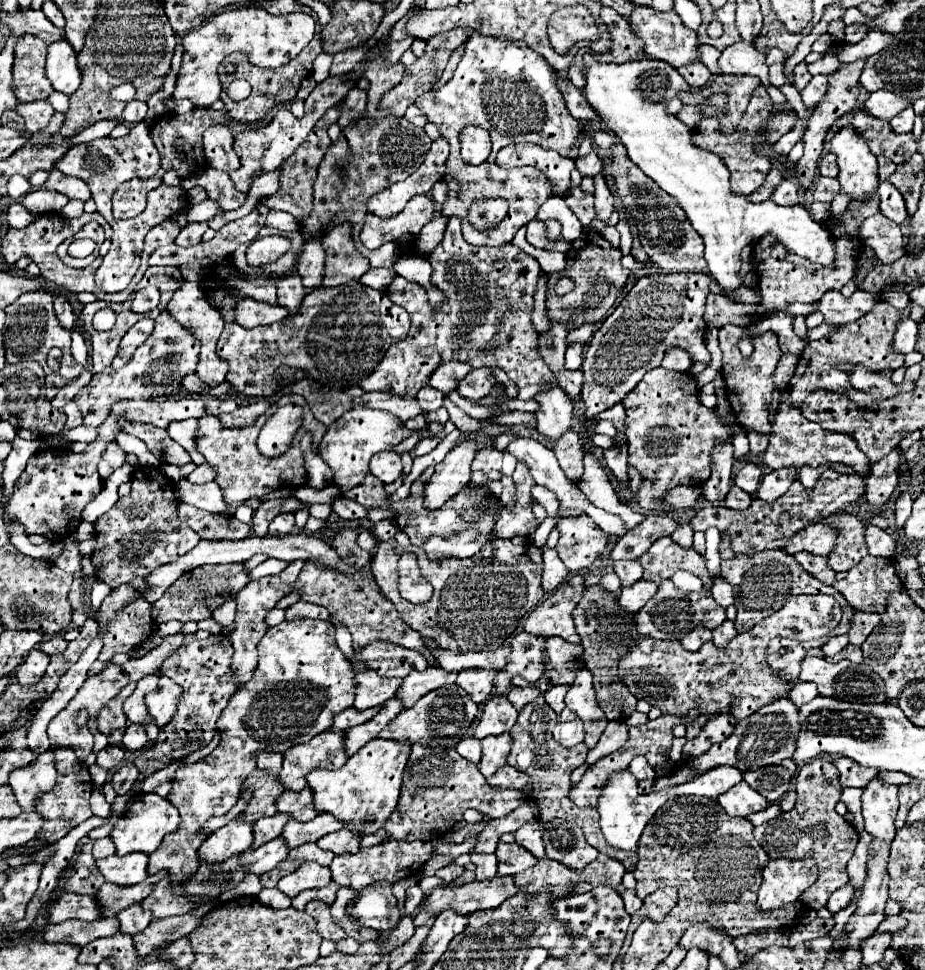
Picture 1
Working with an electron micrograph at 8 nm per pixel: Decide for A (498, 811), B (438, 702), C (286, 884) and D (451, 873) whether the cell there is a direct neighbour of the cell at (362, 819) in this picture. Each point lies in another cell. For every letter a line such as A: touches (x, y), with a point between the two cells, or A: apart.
A: touches (400, 787)
B: touches (395, 739)
C: apart
D: apart

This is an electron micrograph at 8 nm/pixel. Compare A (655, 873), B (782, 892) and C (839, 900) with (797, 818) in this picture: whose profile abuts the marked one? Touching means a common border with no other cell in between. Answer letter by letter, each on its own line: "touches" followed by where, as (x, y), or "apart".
A: touches (759, 844)
B: touches (802, 858)
C: touches (833, 892)

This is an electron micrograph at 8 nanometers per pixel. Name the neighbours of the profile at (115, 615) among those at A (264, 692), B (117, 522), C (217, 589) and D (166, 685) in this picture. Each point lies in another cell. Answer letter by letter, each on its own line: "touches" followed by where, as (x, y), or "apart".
A: apart
B: touches (129, 584)
C: touches (152, 614)
D: apart

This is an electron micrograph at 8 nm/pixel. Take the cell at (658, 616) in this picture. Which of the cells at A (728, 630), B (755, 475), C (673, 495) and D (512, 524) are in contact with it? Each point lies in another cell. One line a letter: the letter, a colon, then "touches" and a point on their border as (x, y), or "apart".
A: touches (719, 625)
B: apart
C: apart
D: apart

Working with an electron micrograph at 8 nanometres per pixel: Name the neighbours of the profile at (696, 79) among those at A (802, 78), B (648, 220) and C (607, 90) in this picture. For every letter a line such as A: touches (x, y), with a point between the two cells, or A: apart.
A: apart
B: apart
C: touches (683, 78)

